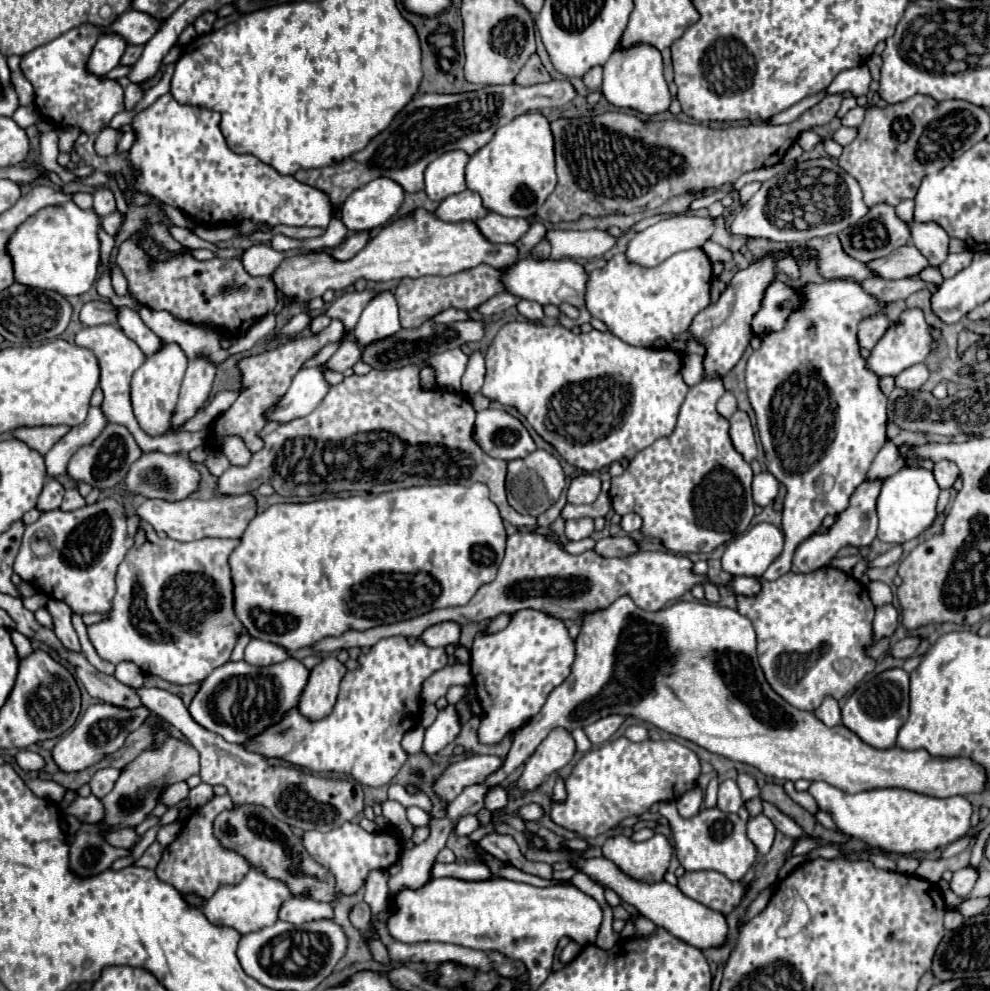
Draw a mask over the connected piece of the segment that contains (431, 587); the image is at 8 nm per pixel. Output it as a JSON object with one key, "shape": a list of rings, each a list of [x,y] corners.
{"shape":[[[475,482],[471,486],[443,484],[443,486],[413,486],[380,494],[364,493],[346,498],[329,497],[329,500],[315,500],[303,504],[273,504],[265,512],[257,514],[247,530],[241,536],[239,546],[229,556],[229,568],[235,588],[235,616],[249,632],[251,638],[267,640],[271,644],[279,644],[289,652],[311,648],[319,640],[329,636],[341,636],[347,630],[369,630],[381,624],[395,624],[401,620],[409,620],[421,614],[427,614],[437,608],[463,606],[467,604],[479,586],[491,582],[497,574],[497,568],[505,554],[505,528],[495,504],[491,504],[489,490],[485,484]]]}

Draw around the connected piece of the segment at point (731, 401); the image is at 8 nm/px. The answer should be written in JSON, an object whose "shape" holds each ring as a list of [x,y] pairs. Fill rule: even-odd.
{"shape":[[[725,392],[721,398],[719,398],[719,402],[717,402],[717,412],[723,416],[723,418],[731,418],[733,416],[733,412],[737,410],[737,402],[735,402],[735,396],[731,394],[731,392]]]}

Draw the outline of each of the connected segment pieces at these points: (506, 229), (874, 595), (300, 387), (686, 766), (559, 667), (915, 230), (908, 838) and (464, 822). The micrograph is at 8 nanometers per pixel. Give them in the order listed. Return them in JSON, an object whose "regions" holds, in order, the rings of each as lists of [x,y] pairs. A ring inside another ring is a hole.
{"regions":[[[[489,212],[485,218],[479,218],[475,226],[487,240],[505,242],[505,244],[517,242],[529,230],[529,224],[525,218],[507,218],[495,212]]],[[[875,580],[867,586],[867,592],[871,596],[871,602],[875,606],[883,606],[883,604],[889,604],[893,602],[893,594],[887,594],[887,584],[881,582],[881,580]]],[[[319,366],[315,368],[303,368],[295,378],[287,394],[281,398],[277,406],[273,406],[267,414],[267,420],[277,420],[281,424],[307,416],[311,410],[315,410],[323,396],[329,392],[329,384],[321,372]]],[[[617,738],[611,740],[591,752],[587,752],[573,768],[571,776],[565,780],[565,790],[567,798],[563,802],[555,802],[551,798],[551,810],[549,816],[555,824],[577,832],[583,838],[595,838],[613,826],[617,826],[621,820],[629,816],[641,816],[645,814],[655,802],[663,800],[675,800],[679,792],[687,792],[697,784],[701,766],[699,758],[693,750],[687,746],[675,742],[675,740],[643,740],[639,744],[627,740],[627,738]]],[[[525,608],[523,612],[515,612],[515,616],[511,616],[511,622],[505,630],[495,634],[477,632],[471,648],[471,672],[475,678],[477,698],[485,710],[485,718],[481,720],[479,728],[479,740],[485,744],[495,744],[509,732],[523,726],[531,716],[535,716],[545,704],[549,692],[569,676],[573,660],[575,642],[571,640],[563,620],[555,620],[555,616],[547,616],[547,612],[535,612],[533,608]]],[[[935,222],[913,224],[911,226],[911,240],[913,240],[913,246],[919,252],[923,252],[923,256],[935,268],[939,268],[949,254],[949,236]]],[[[811,782],[809,794],[815,798],[821,810],[831,814],[843,834],[863,840],[869,846],[885,848],[905,856],[931,852],[959,840],[969,832],[969,820],[973,812],[973,806],[965,796],[933,798],[903,788],[875,788],[849,794],[827,782]]],[[[467,815],[463,817],[455,827],[455,834],[458,836],[469,836],[480,825],[476,815]]]]}

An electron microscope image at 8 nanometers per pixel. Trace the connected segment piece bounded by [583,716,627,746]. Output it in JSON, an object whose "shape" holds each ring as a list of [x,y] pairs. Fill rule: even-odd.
{"shape":[[[605,716],[605,718],[589,724],[589,726],[583,728],[583,730],[585,730],[587,738],[591,740],[591,744],[599,746],[599,744],[607,742],[607,740],[617,732],[617,728],[625,722],[625,718],[627,718],[627,716]]]}

